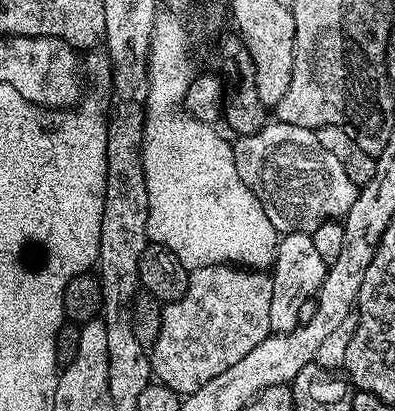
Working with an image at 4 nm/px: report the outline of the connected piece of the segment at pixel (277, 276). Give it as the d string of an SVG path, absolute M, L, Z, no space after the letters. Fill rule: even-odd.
M288 231L279 238L276 246L276 259L270 266L272 294L270 295L270 327L272 333L289 333L301 324L304 304L309 304L322 287L328 266L322 263L314 247L311 236L306 233ZM304 309L304 310L303 310ZM300 312L301 317L300 317Z

